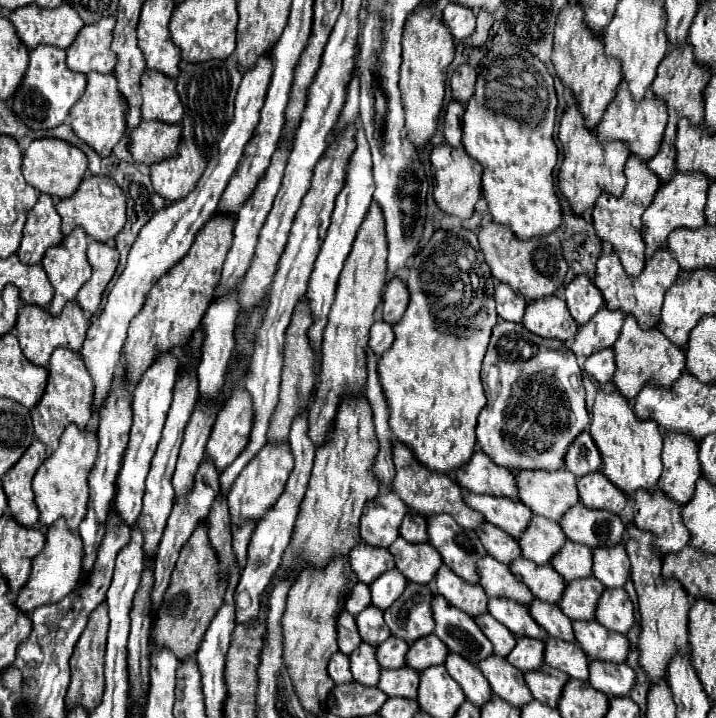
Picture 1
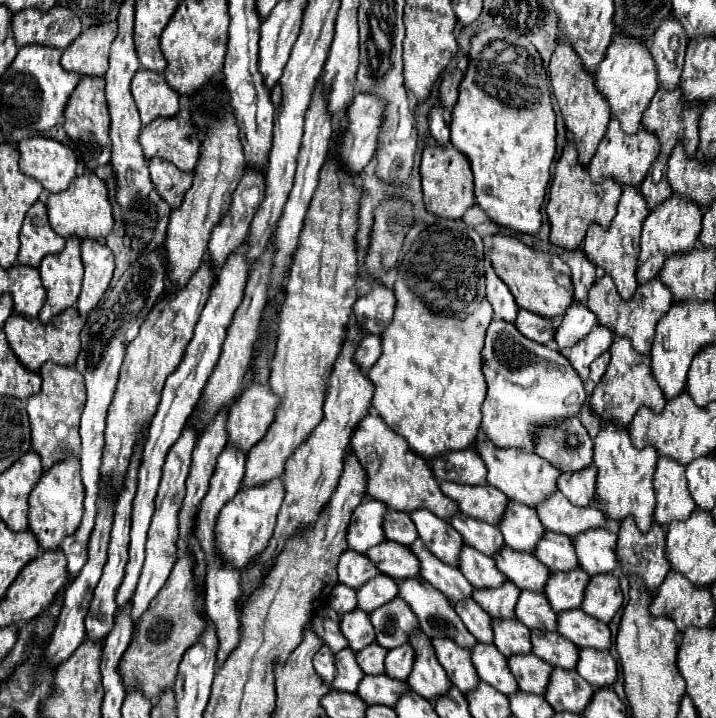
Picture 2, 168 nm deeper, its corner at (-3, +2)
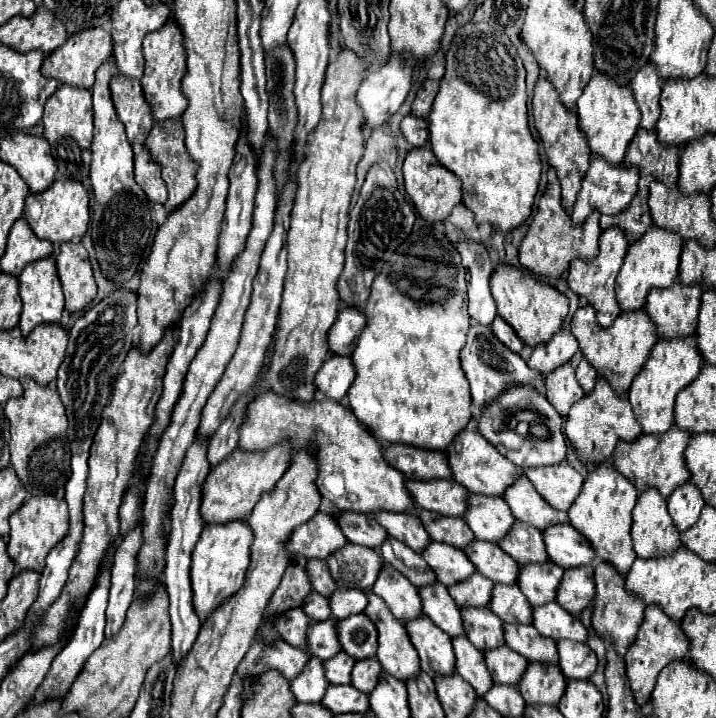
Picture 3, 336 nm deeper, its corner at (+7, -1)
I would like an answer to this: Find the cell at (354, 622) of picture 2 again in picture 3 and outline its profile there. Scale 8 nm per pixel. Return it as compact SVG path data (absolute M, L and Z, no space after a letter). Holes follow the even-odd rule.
M338 618L312 622L312 628L308 628L308 652L322 660L328 660L342 652L338 638Z

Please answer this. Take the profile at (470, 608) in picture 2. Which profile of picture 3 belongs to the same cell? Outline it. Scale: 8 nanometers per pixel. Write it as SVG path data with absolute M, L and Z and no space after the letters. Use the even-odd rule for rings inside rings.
M440 582L426 586L420 590L422 604L424 604L424 614L438 626L442 628L450 638L464 636L464 624L460 616L460 606L454 604L452 596L448 594L448 588Z

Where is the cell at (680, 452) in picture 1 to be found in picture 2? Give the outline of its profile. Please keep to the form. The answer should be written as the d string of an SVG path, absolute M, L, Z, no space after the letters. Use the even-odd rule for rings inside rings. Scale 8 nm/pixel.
M660 457L654 473L654 493L656 493L656 509L654 509L654 523L660 527L668 527L670 521L680 521L692 515L694 501L690 499L684 465Z

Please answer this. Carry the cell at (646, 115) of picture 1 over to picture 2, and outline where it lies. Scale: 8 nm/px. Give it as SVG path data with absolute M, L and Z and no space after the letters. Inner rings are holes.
M612 119L608 125L608 133L604 135L592 163L588 165L588 173L594 183L602 183L604 179L614 179L622 187L624 185L638 187L644 181L656 157L658 157L658 137L654 133L648 133L646 129L638 129L638 133L634 135L624 135L620 129L620 123Z

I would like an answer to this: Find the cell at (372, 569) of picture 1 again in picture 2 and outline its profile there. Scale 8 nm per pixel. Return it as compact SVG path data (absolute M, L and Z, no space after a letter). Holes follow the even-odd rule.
M344 551L340 555L340 563L338 563L338 581L344 583L346 587L352 589L360 589L366 581L370 581L372 577L380 575L380 571L376 569L376 565L364 557L362 553L356 551Z

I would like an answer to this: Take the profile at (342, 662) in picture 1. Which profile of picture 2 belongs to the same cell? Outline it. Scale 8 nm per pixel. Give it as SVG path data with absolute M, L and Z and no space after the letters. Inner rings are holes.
M320 649L316 655L314 655L314 669L318 673L318 677L322 677L324 681L332 681L334 679L334 673L336 673L336 667L334 667L334 655L330 653L330 649Z

